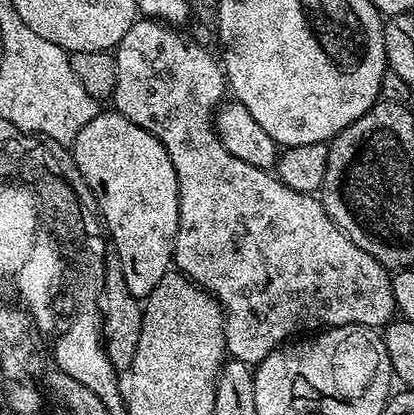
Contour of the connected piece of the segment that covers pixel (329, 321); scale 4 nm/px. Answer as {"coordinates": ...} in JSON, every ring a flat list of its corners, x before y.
{"coordinates":[[141,17,132,27,126,36,122,36,120,45,114,51,116,67,118,68,118,80,114,84,114,92,110,99,114,104,115,113,126,116,138,128,146,128,150,136,154,136,166,148,166,156,170,156,170,164,174,164,174,172,178,176,178,232,176,233,176,248,174,251,174,266,185,278,196,283,209,294,215,296,224,310,224,344,227,353,235,361,247,362,249,364,260,363,265,356,275,350,285,340,299,335,301,332,316,332,321,328,333,326,370,326,383,328,397,317,398,311,394,292,392,291,392,279,389,271,374,256,362,252,354,240,350,240,330,220,326,208,320,202,316,194,303,194,294,192,286,183,280,181,275,173,254,168,254,164,246,164,246,160,238,160,230,152,226,152,226,144,216,134,216,123,214,121,216,111,220,109,226,98,226,75,224,67,204,46,191,42,184,34,179,34,175,25,167,22,158,22,155,18]]}

